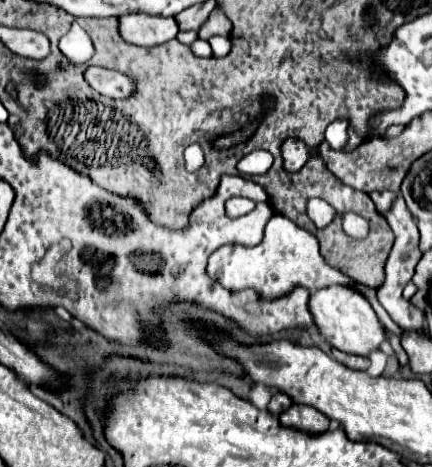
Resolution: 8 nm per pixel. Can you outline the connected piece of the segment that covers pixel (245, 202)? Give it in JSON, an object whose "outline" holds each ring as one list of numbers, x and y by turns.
{"outline":[[231,197,227,203,225,203,225,209,227,209,227,215,229,217,239,217,239,215,247,215,249,211,253,211,255,203,251,199,243,199,243,197]]}

